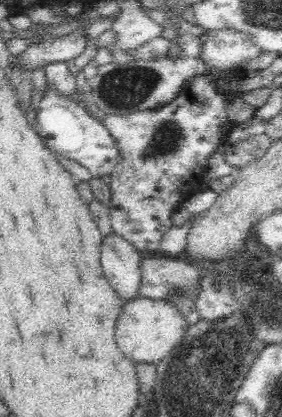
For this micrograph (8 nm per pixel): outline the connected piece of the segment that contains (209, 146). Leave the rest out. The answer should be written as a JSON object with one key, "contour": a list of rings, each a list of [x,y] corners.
{"contour":[[[219,29],[219,31],[206,30],[201,38],[201,57],[210,67],[210,73],[203,76],[197,75],[192,83],[181,94],[177,95],[171,103],[163,104],[157,109],[133,111],[131,115],[106,115],[102,120],[104,126],[114,137],[118,144],[120,159],[110,173],[110,218],[113,231],[123,236],[133,247],[147,256],[150,252],[159,249],[161,238],[169,231],[172,224],[171,213],[180,205],[183,199],[201,187],[202,175],[206,172],[209,156],[220,145],[220,139],[227,126],[235,122],[228,119],[226,107],[228,97],[217,90],[219,76],[230,77],[232,93],[240,94],[237,81],[241,79],[243,70],[241,63],[253,59],[263,52],[257,44],[252,42],[250,35],[233,29]]]}

